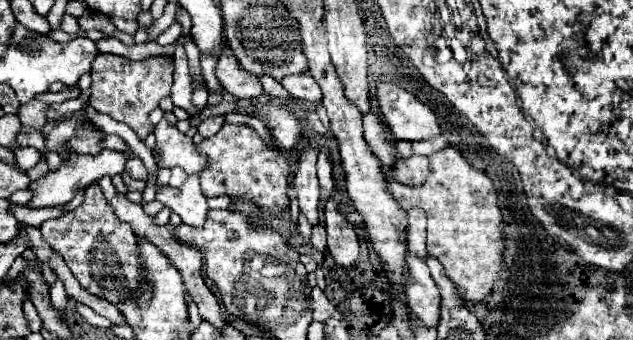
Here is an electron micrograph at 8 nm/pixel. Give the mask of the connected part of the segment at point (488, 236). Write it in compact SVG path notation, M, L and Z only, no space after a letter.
M445 147L435 151L429 157L431 163L431 175L427 183L421 185L401 185L401 183L391 183L387 179L387 187L397 199L397 203L407 211L411 207L421 207L427 213L427 251L429 255L437 257L441 265L445 267L447 277L463 289L465 297L471 301L483 301L487 293L493 289L493 281L499 279L501 265L503 265L503 241L501 241L501 211L497 205L497 189L491 183L491 179L471 167L461 153L455 147Z

